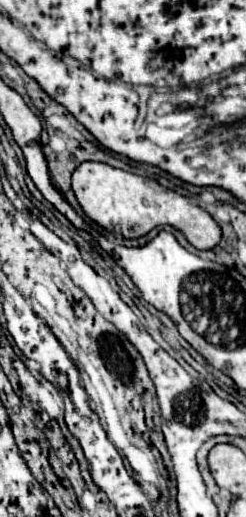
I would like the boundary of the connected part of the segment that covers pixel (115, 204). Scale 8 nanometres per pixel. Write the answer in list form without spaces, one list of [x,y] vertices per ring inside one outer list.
[[[81,163],[73,171],[73,193],[89,219],[107,231],[121,227],[121,235],[125,239],[137,239],[159,225],[171,225],[179,229],[195,249],[209,251],[221,241],[221,227],[205,209],[193,205],[187,197],[163,187],[156,180],[121,171],[105,163]]]

